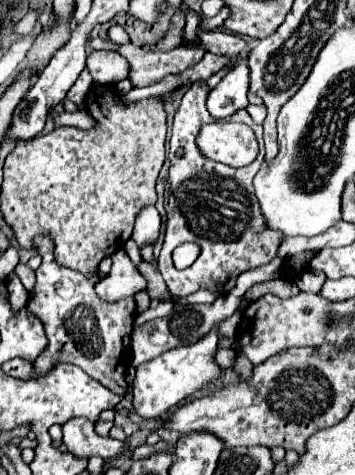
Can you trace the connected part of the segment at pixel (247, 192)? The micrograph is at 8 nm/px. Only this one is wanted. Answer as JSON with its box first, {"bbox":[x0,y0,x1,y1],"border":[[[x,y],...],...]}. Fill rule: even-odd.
{"bbox":[159,81,279,297],"border":[[[207,81],[191,83],[181,99],[181,107],[175,113],[169,149],[169,187],[167,187],[167,231],[165,243],[159,255],[159,273],[163,275],[169,291],[177,297],[187,297],[199,289],[213,291],[217,295],[227,295],[235,289],[235,281],[241,273],[267,265],[279,247],[279,237],[275,233],[263,233],[263,217],[259,213],[259,203],[253,193],[253,177],[263,163],[263,129],[253,129],[259,141],[259,155],[247,167],[229,167],[213,159],[203,157],[197,151],[197,135],[203,124],[216,119],[207,111]],[[183,243],[195,243],[201,247],[199,257],[187,269],[175,269],[173,251]]]}

